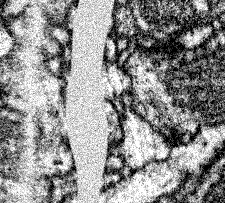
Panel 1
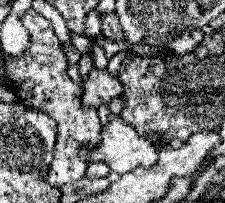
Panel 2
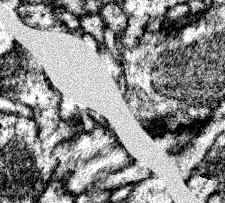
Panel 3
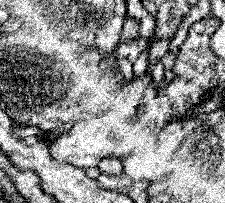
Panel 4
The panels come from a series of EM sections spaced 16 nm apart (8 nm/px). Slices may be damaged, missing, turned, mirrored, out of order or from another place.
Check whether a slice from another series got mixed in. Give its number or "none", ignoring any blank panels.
none

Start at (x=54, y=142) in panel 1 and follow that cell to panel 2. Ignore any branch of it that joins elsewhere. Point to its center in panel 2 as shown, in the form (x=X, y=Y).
(x=39, y=78)

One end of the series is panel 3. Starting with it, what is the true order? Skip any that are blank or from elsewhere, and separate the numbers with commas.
3, 4, 2, 1

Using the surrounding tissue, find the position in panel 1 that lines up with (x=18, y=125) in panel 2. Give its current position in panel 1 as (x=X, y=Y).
(x=14, y=131)

